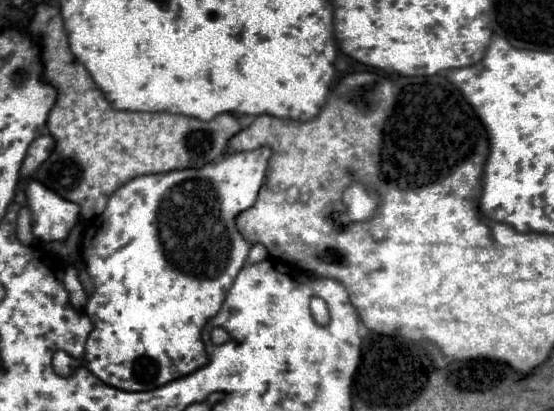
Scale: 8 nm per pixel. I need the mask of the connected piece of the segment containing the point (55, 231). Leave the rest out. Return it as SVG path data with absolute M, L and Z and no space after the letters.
M37 178L29 180L25 194L27 206L33 216L33 234L43 242L67 238L69 230L77 222L79 206L61 198Z

